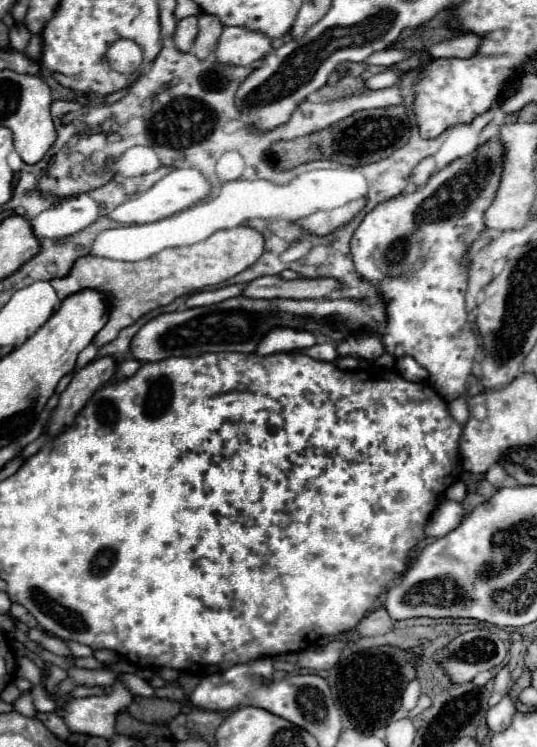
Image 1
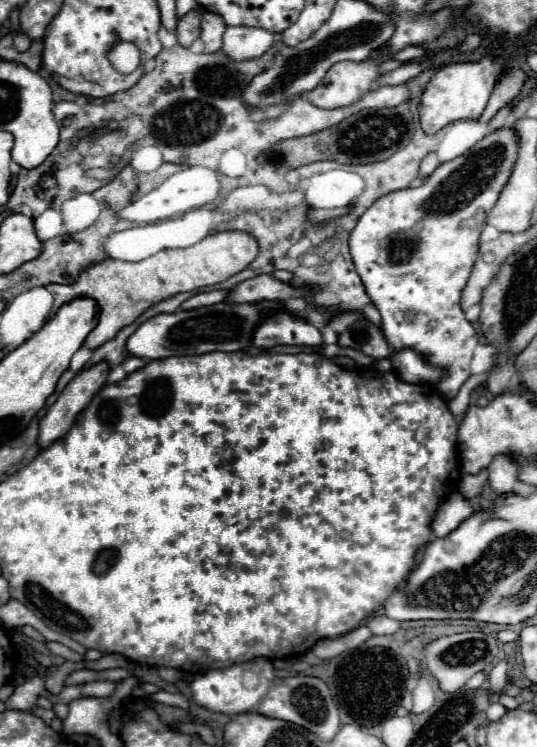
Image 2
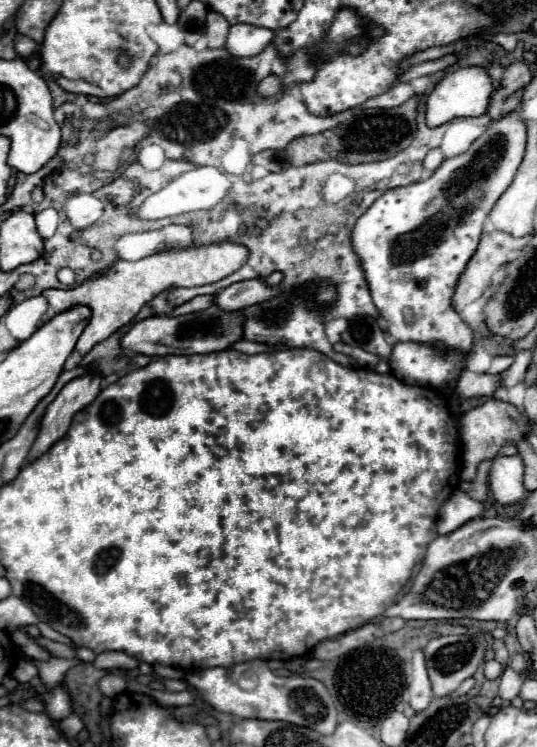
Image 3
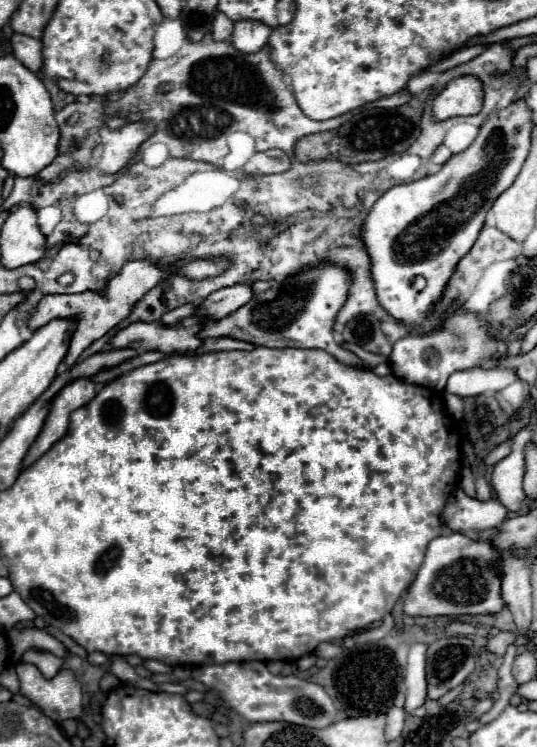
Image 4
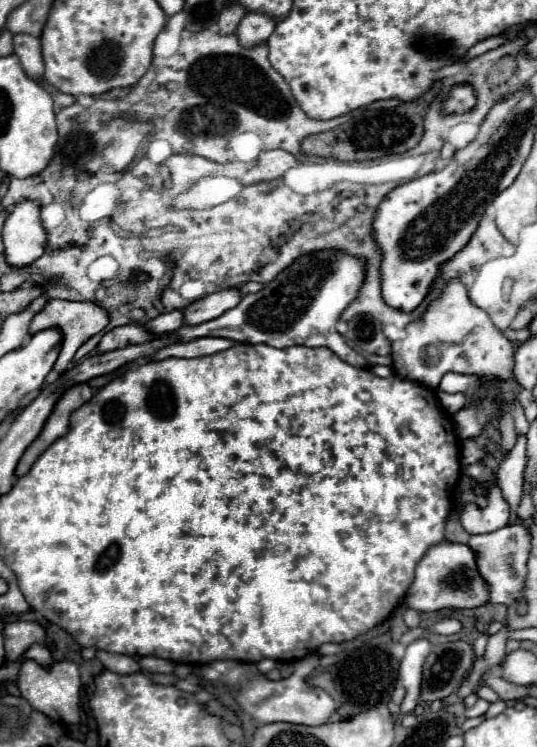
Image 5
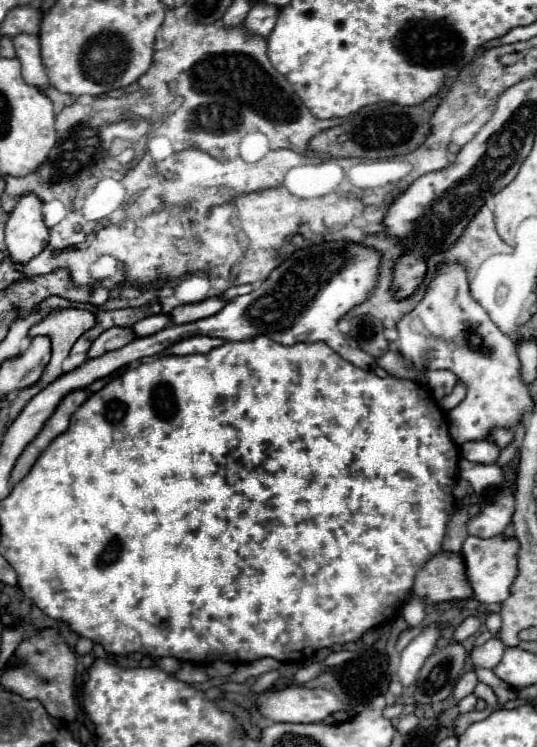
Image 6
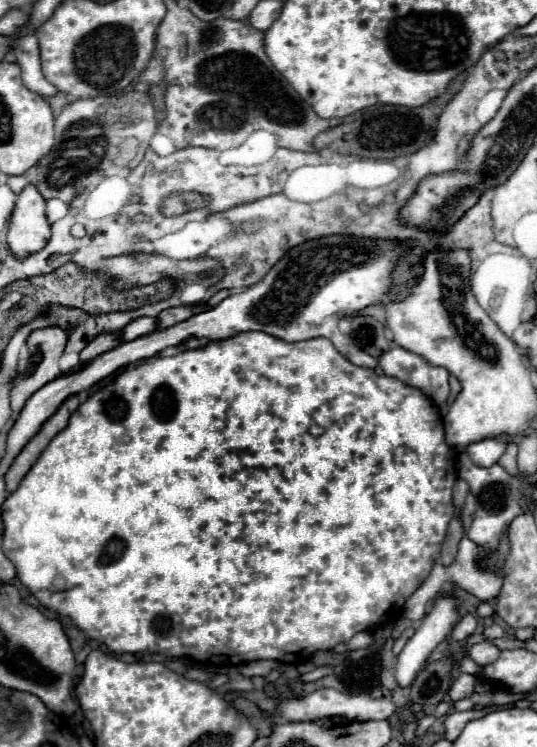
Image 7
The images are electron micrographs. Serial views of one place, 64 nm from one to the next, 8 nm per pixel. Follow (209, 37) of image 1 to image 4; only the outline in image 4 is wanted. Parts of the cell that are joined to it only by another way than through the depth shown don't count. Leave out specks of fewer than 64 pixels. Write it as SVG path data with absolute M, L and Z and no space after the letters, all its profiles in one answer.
M216 12L214 20L212 20L212 32L210 32L212 40L216 40L216 42L230 40L232 28L234 28L234 22L228 20L228 16L224 16L222 12Z

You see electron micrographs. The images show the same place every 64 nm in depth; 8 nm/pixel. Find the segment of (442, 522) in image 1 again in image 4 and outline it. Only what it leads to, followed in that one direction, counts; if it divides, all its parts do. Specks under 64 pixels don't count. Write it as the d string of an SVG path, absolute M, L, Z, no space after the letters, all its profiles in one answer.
M454 494L450 496L442 518L444 526L454 532L484 532L490 528L496 528L504 518L508 510L498 502L480 502L476 498L470 498L468 494Z

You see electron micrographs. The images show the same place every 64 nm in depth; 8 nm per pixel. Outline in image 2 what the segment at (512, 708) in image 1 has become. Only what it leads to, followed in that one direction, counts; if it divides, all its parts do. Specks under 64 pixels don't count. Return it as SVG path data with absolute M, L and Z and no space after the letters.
M494 702L494 704L490 704L490 708L486 710L486 716L488 716L488 720L490 722L498 722L498 720L502 720L504 718L504 714L508 712L508 708L504 706L504 704L500 704L500 702Z

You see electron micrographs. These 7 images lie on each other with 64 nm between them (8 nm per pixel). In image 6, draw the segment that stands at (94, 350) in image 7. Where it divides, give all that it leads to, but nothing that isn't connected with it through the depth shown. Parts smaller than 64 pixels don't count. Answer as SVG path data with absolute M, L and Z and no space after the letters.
M110 328L94 340L92 348L88 350L88 358L96 358L110 350L118 350L118 348L130 344L132 340L136 340L136 334L132 328Z

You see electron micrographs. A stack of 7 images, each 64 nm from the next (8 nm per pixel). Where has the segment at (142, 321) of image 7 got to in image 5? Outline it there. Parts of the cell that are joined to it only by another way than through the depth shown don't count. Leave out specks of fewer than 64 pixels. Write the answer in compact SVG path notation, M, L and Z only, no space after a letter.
M182 310L164 312L158 318L154 318L152 322L148 322L148 328L154 334L168 334L168 332L178 330L180 326L184 326L184 314L182 314Z

